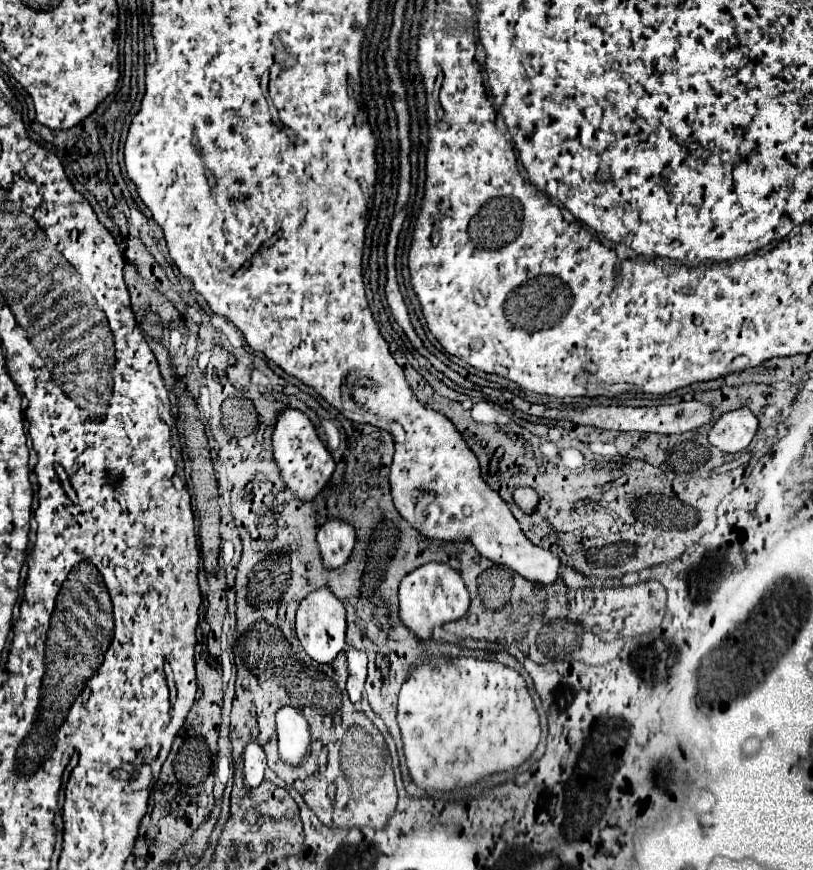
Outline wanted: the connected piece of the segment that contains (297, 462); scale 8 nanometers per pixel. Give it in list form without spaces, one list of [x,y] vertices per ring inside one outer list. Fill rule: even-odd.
[[[283,409],[277,415],[273,437],[271,437],[273,457],[279,467],[281,479],[285,487],[299,499],[299,501],[313,501],[317,495],[323,493],[323,489],[329,485],[333,473],[335,473],[335,461],[333,455],[327,451],[323,441],[317,435],[315,423],[299,409]]]

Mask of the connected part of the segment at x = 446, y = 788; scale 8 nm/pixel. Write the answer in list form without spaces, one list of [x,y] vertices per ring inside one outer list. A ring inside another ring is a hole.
[[[457,659],[441,663],[441,669],[435,669],[433,663],[435,661],[429,661],[413,669],[399,693],[397,721],[403,735],[407,769],[415,785],[425,791],[455,793],[477,785],[493,773],[521,767],[535,751],[541,737],[539,715],[523,677],[515,669],[493,661]]]

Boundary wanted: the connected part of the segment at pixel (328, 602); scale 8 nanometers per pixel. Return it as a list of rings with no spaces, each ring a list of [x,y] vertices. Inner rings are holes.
[[[321,589],[321,591],[313,591],[311,595],[307,595],[299,609],[297,609],[297,637],[303,645],[303,649],[309,653],[311,659],[319,661],[319,663],[331,663],[339,651],[347,649],[345,645],[345,609],[343,603],[339,599],[335,599],[331,595],[331,591]]]

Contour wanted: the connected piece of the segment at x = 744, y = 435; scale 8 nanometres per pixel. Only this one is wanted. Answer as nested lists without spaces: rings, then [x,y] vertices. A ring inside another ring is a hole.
[[[737,409],[717,419],[709,431],[709,443],[725,453],[739,453],[747,449],[759,431],[759,421],[749,409]]]

